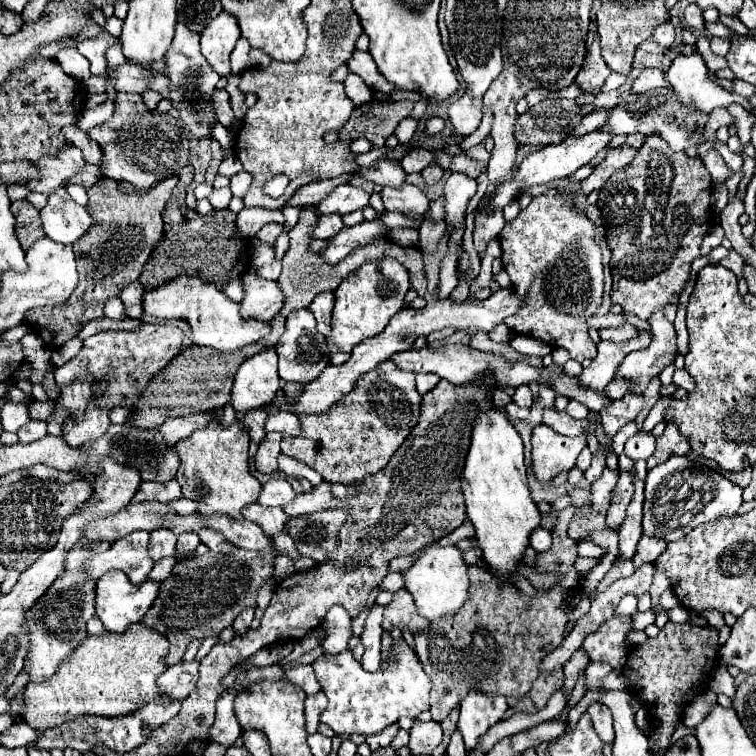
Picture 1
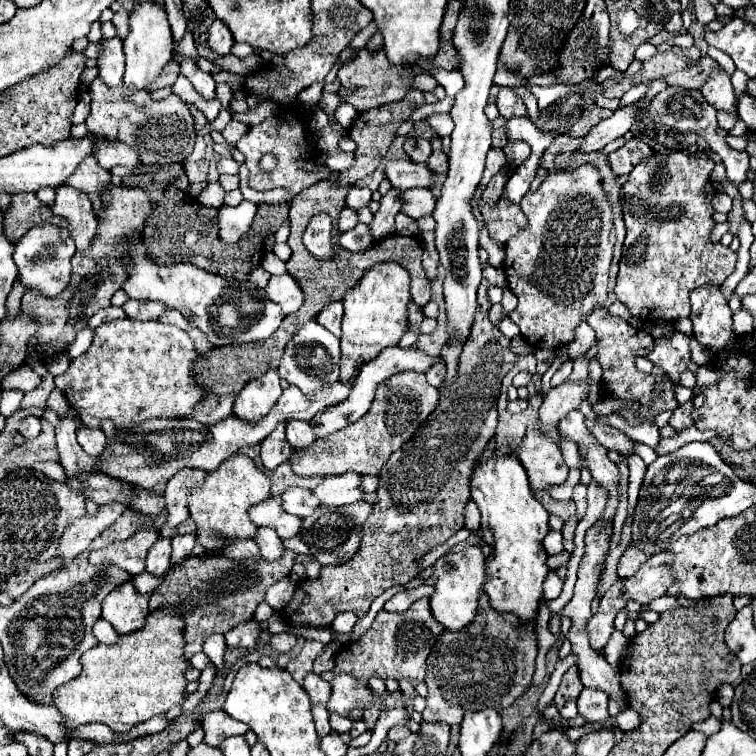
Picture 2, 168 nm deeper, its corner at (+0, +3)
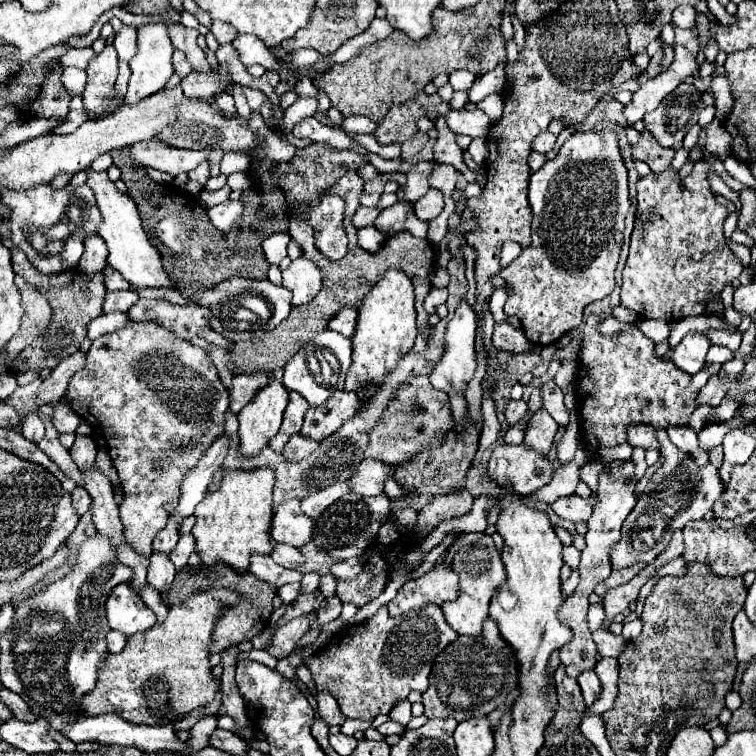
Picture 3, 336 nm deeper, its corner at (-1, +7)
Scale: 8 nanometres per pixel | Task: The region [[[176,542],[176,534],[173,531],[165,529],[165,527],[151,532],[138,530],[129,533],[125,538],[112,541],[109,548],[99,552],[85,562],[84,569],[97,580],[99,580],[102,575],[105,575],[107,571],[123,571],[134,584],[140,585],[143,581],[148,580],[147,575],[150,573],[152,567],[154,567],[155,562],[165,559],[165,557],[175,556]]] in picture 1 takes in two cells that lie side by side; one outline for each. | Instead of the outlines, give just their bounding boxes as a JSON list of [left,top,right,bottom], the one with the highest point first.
[[148,527,176,562],[84,530,155,584]]

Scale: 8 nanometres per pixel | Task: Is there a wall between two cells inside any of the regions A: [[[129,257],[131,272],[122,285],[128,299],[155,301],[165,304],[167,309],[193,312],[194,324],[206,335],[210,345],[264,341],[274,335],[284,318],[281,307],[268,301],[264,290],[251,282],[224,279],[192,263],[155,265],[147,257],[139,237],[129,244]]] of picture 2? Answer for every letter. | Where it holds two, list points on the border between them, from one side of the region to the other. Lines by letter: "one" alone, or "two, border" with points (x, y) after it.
A: one

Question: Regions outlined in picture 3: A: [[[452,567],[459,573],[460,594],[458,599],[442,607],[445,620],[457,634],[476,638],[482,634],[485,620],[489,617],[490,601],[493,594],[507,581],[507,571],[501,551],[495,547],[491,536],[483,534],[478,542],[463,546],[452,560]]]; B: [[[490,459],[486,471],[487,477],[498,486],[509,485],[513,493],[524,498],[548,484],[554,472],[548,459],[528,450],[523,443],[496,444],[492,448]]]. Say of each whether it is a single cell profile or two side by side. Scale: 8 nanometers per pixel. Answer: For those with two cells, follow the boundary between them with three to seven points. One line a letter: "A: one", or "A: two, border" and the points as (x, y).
A: one
B: one

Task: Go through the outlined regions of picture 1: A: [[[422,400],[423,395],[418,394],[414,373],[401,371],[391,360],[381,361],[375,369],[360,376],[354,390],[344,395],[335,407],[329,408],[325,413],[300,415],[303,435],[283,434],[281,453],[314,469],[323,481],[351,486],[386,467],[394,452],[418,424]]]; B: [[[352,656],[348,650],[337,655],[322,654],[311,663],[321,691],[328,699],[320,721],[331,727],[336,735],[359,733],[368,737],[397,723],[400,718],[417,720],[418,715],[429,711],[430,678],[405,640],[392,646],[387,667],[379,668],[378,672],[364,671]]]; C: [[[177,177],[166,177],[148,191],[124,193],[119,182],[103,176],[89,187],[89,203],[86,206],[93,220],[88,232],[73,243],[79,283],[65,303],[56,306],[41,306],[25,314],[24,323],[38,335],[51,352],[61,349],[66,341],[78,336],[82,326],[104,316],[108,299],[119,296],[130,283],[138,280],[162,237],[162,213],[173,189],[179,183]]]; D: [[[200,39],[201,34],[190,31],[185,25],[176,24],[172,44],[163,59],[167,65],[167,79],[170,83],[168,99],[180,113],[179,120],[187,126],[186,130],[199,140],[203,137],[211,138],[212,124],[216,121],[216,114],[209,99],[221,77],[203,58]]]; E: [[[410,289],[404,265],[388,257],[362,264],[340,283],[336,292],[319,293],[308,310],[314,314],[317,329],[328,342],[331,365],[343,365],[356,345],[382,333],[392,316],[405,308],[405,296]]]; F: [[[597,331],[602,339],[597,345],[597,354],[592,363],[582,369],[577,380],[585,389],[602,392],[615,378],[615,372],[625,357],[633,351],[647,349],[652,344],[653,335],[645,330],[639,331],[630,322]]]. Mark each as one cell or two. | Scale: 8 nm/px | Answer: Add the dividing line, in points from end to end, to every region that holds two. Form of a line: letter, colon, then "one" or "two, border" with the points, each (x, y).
A: one
B: one
C: one
D: one
E: two, border (333, 292), (334, 304), (331, 312), (330, 331), (325, 336)
F: two, border (639, 333), (631, 338), (620, 341), (602, 340)

